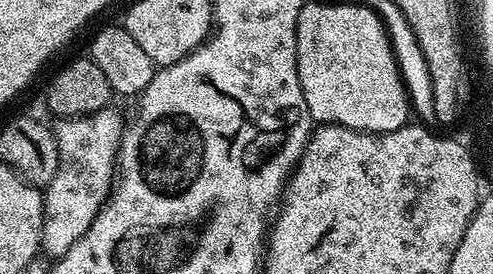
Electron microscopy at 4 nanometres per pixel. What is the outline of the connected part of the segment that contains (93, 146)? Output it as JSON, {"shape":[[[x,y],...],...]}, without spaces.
{"shape":[[[112,106],[101,111],[80,115],[77,118],[62,118],[56,124],[59,165],[55,177],[44,188],[45,224],[41,230],[41,251],[49,257],[60,257],[91,229],[91,221],[109,200],[109,192],[115,186],[117,154],[121,148],[123,119]]]}

